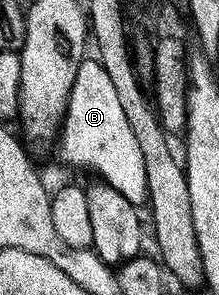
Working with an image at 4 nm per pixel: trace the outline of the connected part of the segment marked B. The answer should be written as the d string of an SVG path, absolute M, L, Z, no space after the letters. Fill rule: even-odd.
M85 59L78 67L72 94L68 97L68 108L62 118L64 146L61 147L60 153L66 164L77 165L80 169L93 169L101 182L114 187L130 203L140 207L148 199L146 167L142 151L138 145L132 145L134 131L128 133L130 123L124 125L126 117L120 117L121 107L114 91L114 83L110 83L110 75L106 75L99 60ZM100 141L124 141L124 149L120 149L120 145L116 145L116 149L104 149Z

